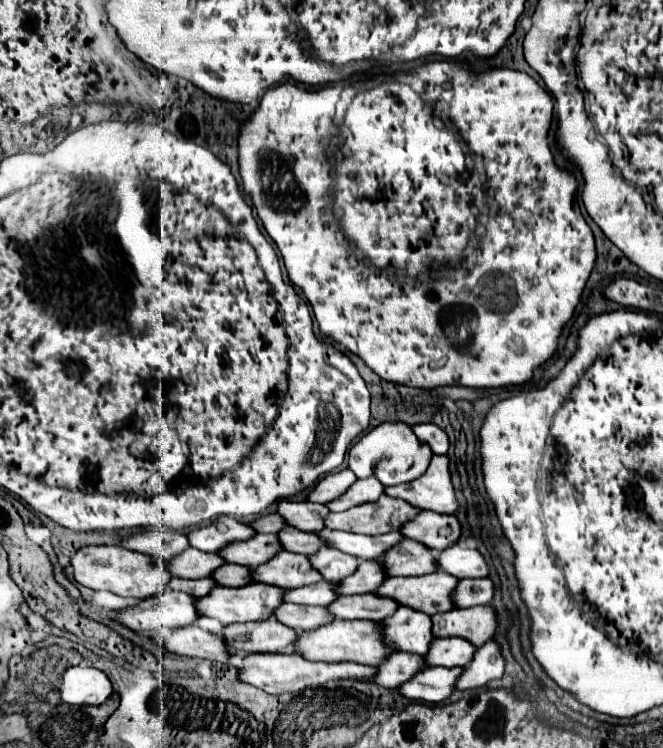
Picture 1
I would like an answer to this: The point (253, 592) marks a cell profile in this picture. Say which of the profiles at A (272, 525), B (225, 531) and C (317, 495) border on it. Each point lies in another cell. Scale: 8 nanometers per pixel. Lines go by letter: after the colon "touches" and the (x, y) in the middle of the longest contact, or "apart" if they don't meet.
A: apart
B: apart
C: apart

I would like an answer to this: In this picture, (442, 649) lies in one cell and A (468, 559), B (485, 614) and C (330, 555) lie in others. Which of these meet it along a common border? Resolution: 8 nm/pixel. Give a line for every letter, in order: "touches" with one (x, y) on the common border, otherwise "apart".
A: apart
B: touches (459, 637)
C: apart

